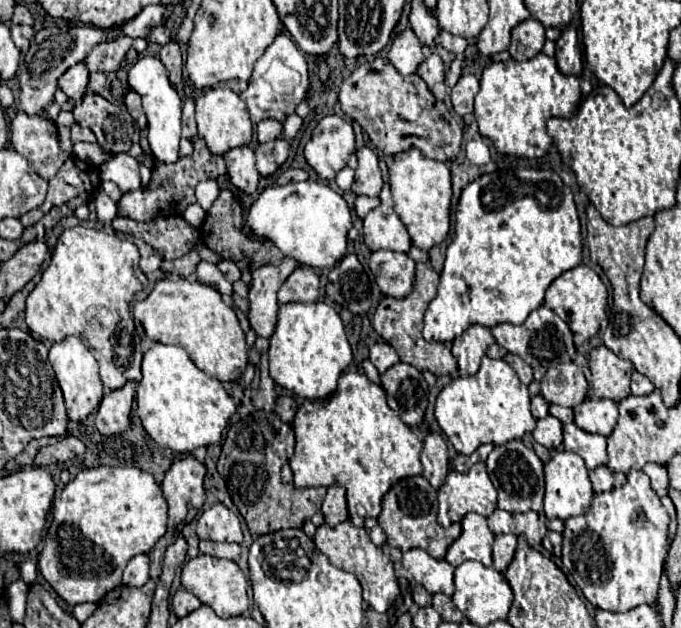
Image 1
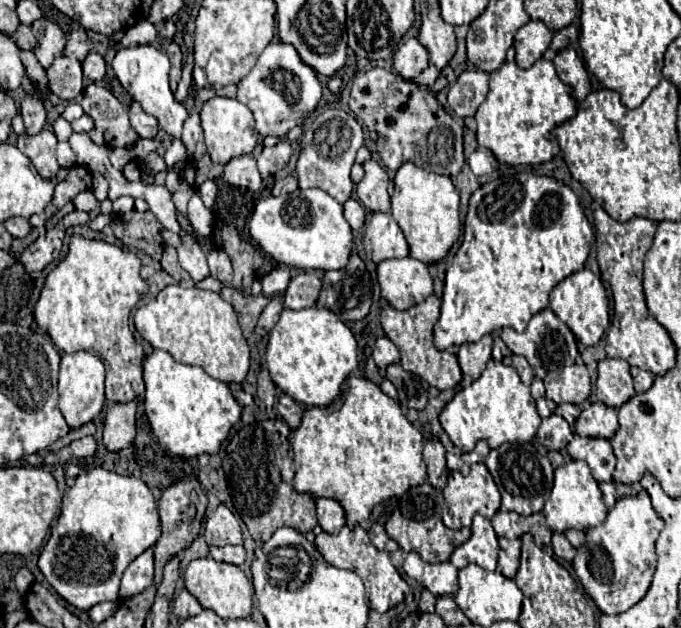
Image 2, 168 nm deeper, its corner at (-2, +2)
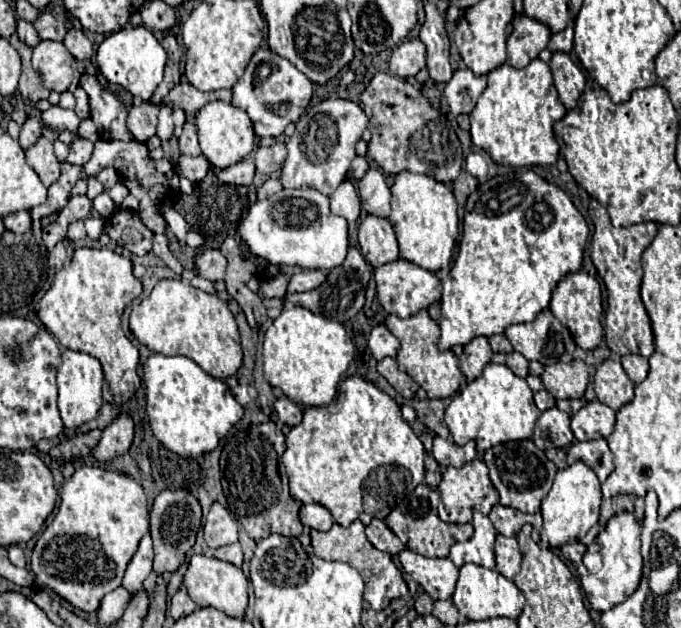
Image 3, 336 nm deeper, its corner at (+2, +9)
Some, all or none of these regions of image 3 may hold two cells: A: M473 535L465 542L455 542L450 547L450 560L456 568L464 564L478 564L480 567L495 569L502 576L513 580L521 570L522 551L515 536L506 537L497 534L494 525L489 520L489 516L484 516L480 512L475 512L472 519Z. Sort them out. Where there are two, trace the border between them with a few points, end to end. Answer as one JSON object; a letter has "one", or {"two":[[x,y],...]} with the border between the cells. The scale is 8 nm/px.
{"A":{"two":[[497,534],[494,541],[495,568]]}}

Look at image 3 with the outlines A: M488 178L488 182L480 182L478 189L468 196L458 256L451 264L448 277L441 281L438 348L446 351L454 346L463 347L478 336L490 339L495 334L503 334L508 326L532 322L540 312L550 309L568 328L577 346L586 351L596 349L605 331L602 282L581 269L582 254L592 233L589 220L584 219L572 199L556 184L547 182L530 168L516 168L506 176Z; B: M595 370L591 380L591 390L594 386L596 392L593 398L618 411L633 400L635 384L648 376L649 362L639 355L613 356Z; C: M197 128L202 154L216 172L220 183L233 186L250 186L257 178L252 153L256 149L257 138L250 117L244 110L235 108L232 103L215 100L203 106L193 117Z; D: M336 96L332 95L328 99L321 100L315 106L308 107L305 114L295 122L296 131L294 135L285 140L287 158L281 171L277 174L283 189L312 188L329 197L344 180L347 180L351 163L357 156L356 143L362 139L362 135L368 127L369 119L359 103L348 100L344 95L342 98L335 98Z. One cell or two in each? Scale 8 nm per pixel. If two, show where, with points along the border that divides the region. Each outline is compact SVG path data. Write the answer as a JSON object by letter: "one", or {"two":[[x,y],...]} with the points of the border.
{"A":{"two":[[580,270],[568,273],[553,288],[548,304],[549,308]]},"B":{"two":[[620,358],[623,371],[635,383]]},"C":{"two":[[250,157],[240,159],[216,172]]},"D":"one"}

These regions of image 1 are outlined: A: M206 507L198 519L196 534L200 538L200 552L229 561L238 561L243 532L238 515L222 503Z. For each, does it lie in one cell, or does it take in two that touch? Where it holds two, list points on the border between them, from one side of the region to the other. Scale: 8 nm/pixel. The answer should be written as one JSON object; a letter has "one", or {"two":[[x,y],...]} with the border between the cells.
{"A":{"two":[[201,540],[233,541],[239,544]]}}

